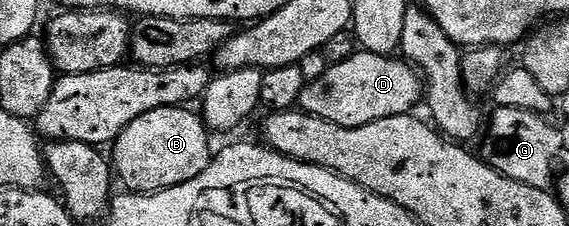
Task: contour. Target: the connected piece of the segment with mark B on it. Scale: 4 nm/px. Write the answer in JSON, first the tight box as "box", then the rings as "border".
{"box":[111,107,213,194],"border":[[[166,107],[165,109],[150,110],[144,116],[137,118],[122,131],[113,144],[111,153],[116,174],[129,179],[128,190],[136,194],[151,194],[172,188],[173,185],[184,184],[200,176],[208,168],[213,158],[211,151],[211,137],[206,123],[198,112],[191,112],[187,107]]]}

